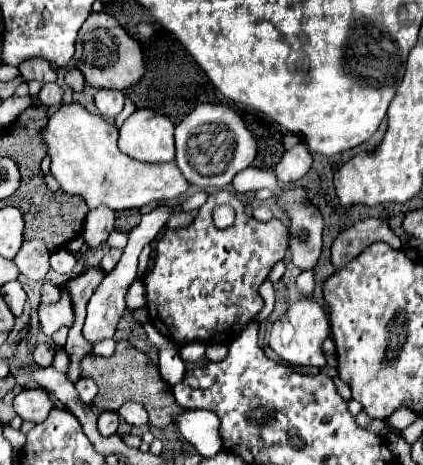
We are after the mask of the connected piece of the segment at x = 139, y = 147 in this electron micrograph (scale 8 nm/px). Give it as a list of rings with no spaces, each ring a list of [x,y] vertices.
[[[136,110],[120,128],[120,150],[140,162],[174,160],[174,124],[154,110]]]

